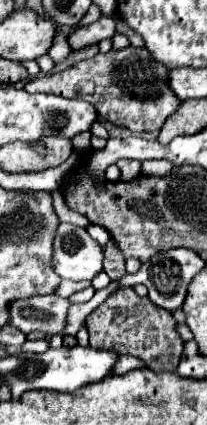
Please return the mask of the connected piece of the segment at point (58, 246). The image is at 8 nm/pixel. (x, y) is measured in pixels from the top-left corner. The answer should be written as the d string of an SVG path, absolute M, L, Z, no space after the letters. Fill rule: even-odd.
M60 224L54 240L54 266L64 280L92 280L104 270L104 248L86 228Z

